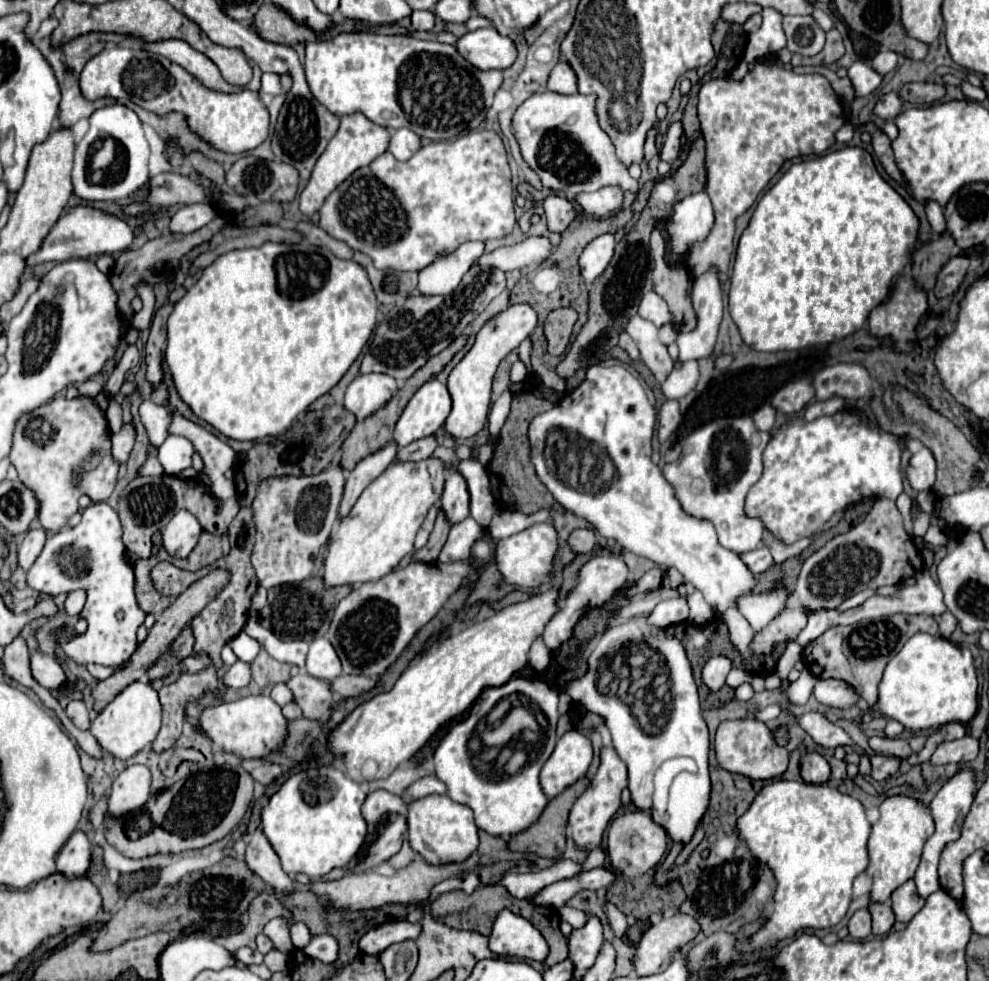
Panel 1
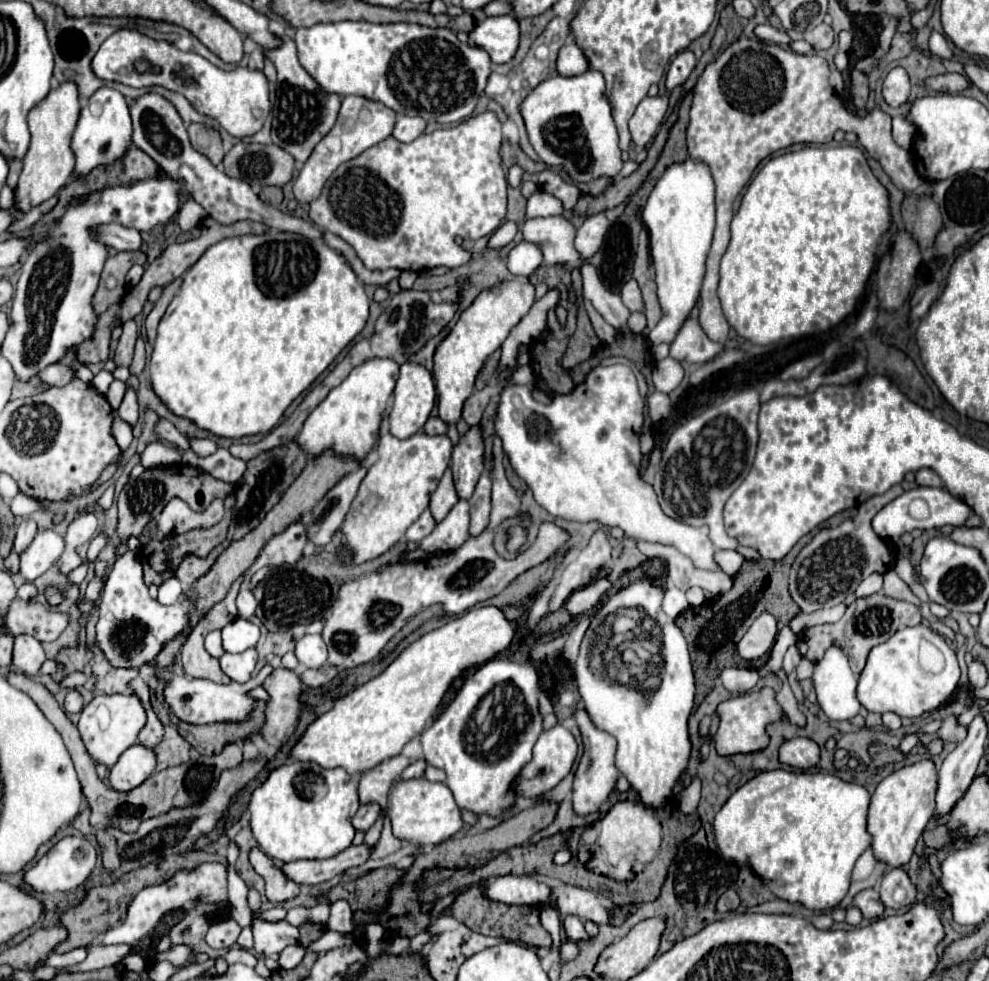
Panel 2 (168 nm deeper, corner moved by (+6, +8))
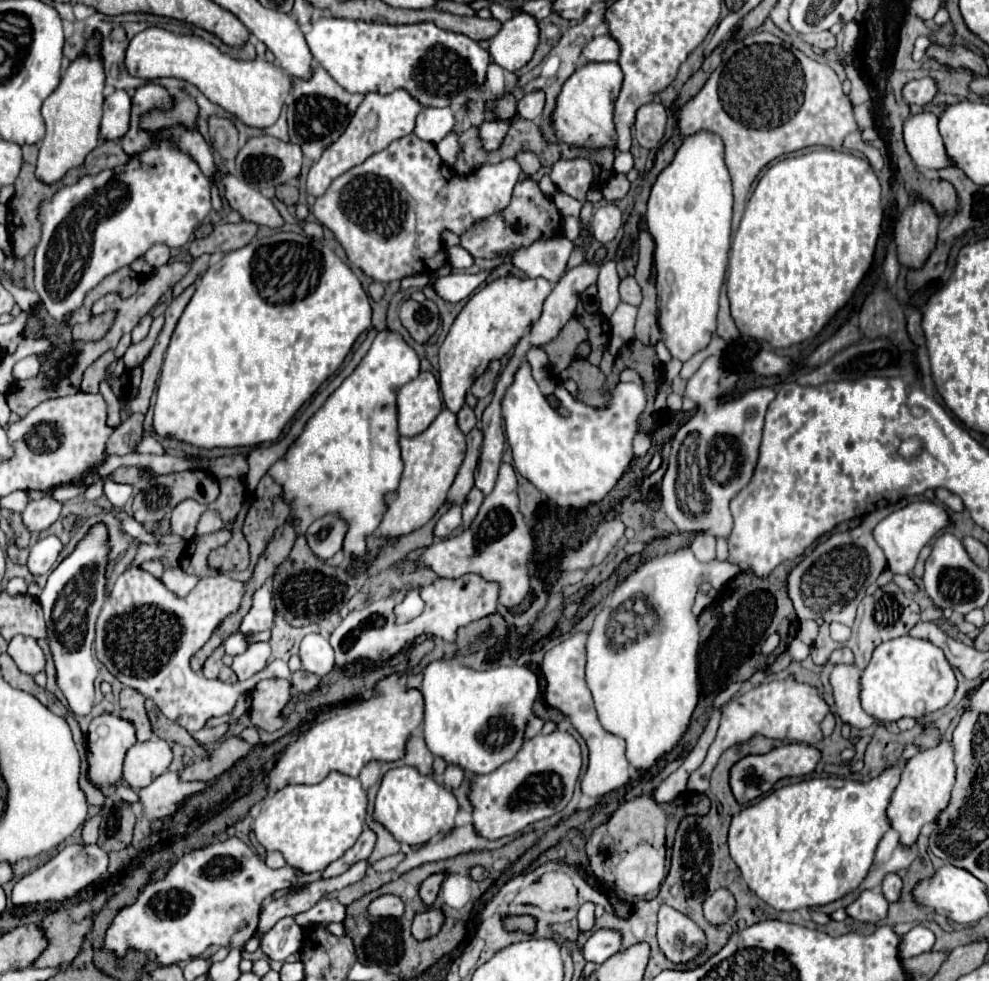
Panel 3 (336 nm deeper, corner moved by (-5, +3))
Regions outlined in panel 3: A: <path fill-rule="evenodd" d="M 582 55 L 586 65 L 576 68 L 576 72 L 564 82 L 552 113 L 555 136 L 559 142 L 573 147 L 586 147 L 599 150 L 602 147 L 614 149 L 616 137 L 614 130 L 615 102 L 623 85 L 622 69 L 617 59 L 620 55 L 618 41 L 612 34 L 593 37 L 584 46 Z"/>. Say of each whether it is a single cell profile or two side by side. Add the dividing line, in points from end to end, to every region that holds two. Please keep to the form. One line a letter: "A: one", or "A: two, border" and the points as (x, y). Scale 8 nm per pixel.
A: two, border (616, 61), (601, 61), (587, 62)

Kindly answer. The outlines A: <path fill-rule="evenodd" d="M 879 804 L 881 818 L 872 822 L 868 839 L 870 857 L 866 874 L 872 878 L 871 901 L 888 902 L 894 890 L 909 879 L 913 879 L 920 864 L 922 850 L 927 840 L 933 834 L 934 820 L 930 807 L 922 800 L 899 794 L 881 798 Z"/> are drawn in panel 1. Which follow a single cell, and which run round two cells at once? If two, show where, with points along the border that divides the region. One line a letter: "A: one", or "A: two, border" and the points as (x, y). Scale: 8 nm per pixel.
A: one

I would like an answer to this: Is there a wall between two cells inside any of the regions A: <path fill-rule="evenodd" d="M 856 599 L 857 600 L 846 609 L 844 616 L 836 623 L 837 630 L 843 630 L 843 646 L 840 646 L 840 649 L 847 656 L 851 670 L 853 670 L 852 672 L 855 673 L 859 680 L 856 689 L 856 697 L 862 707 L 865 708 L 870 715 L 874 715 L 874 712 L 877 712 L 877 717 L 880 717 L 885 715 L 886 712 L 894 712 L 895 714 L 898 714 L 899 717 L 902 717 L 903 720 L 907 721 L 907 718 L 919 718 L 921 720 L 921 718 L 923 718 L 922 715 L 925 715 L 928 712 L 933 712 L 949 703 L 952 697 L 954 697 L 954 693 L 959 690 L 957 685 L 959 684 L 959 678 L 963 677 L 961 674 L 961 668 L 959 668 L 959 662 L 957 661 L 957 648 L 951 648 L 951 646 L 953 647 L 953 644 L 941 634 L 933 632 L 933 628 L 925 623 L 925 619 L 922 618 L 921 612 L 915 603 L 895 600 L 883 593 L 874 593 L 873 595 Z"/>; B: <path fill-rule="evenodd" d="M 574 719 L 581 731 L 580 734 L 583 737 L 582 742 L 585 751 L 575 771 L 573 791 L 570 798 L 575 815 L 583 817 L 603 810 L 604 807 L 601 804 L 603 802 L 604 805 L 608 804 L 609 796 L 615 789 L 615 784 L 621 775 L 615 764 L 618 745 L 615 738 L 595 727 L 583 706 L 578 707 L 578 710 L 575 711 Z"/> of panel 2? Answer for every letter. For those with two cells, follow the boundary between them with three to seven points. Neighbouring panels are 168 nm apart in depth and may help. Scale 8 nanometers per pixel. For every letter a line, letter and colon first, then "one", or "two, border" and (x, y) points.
A: two, border (924, 622), (902, 626), (885, 641), (876, 645), (868, 653), (859, 677)
B: one

